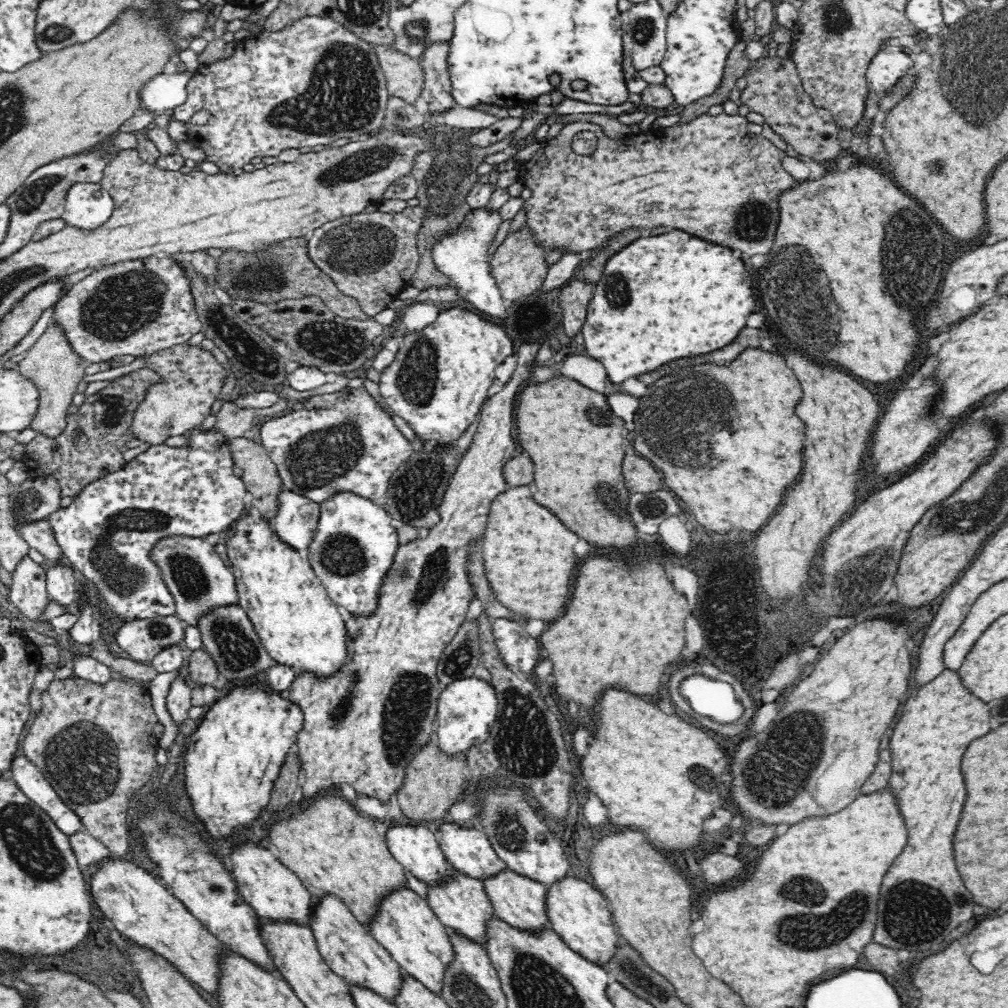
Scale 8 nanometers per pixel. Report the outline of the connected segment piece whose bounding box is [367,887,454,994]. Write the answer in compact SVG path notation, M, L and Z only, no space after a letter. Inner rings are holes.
M398 888L384 895L367 931L392 955L402 970L434 993L443 987L445 968L454 960L448 928L440 922L424 898L410 888Z

